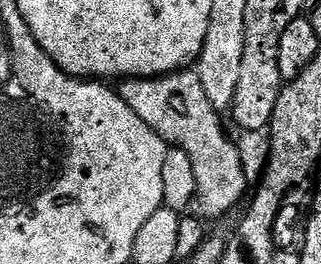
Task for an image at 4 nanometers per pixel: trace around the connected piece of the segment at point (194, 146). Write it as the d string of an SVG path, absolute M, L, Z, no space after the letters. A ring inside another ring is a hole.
M194 69L178 70L176 74L165 74L162 78L128 78L118 85L117 92L121 100L125 100L125 104L129 104L129 108L133 108L133 112L137 112L137 116L141 116L141 120L145 120L145 124L149 124L149 128L153 128L153 132L157 132L157 136L161 136L168 147L189 156L193 164L193 176L197 176L197 202L198 205L203 205L202 213L208 219L229 213L239 201L242 203L248 197L249 186L247 190L247 170L243 167L243 154L227 139L227 134L219 123L220 111L209 104L209 96L205 96L205 88Z

